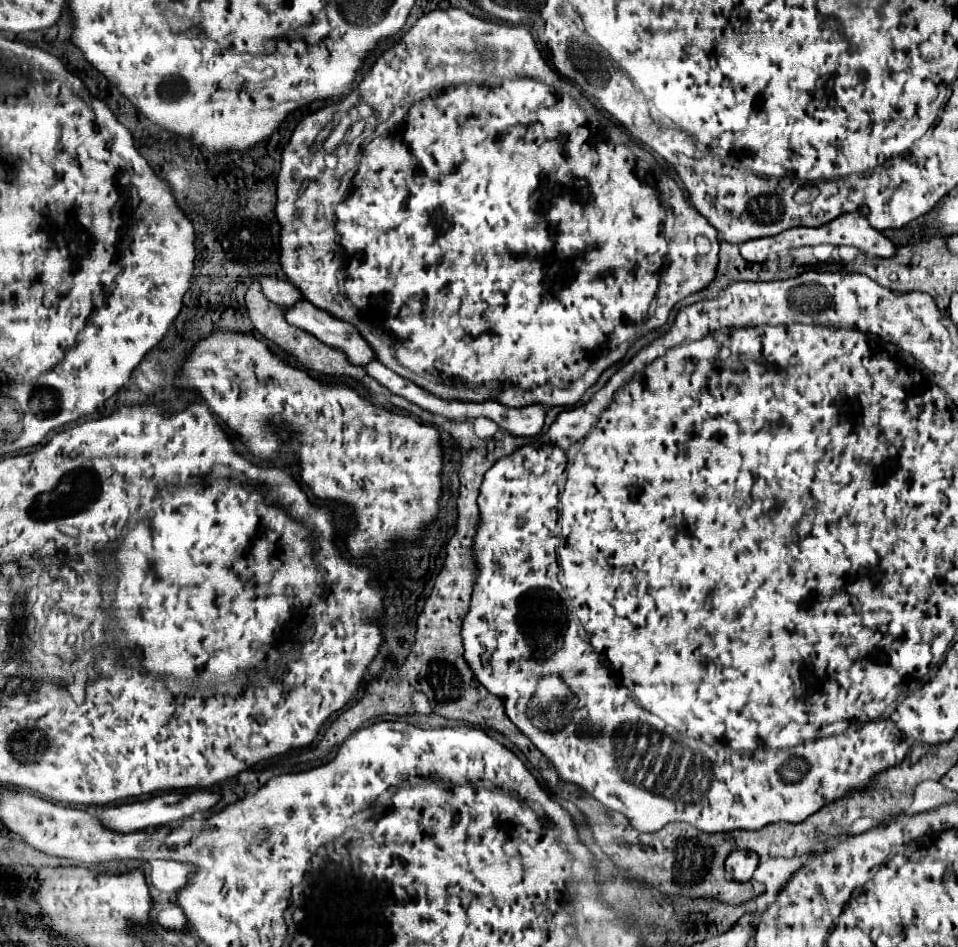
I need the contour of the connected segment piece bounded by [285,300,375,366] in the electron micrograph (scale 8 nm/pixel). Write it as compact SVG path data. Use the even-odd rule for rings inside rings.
M299 300L293 306L289 306L285 310L285 320L295 328L313 334L329 348L341 350L355 366L365 366L369 360L375 358L373 350L353 328L353 324L333 318L329 312L319 310L311 302Z

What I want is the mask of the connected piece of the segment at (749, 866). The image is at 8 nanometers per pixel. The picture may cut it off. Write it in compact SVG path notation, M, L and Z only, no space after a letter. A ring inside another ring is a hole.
M735 850L725 860L725 870L737 880L737 882L749 882L753 878L753 872L759 864L759 856L749 850Z

